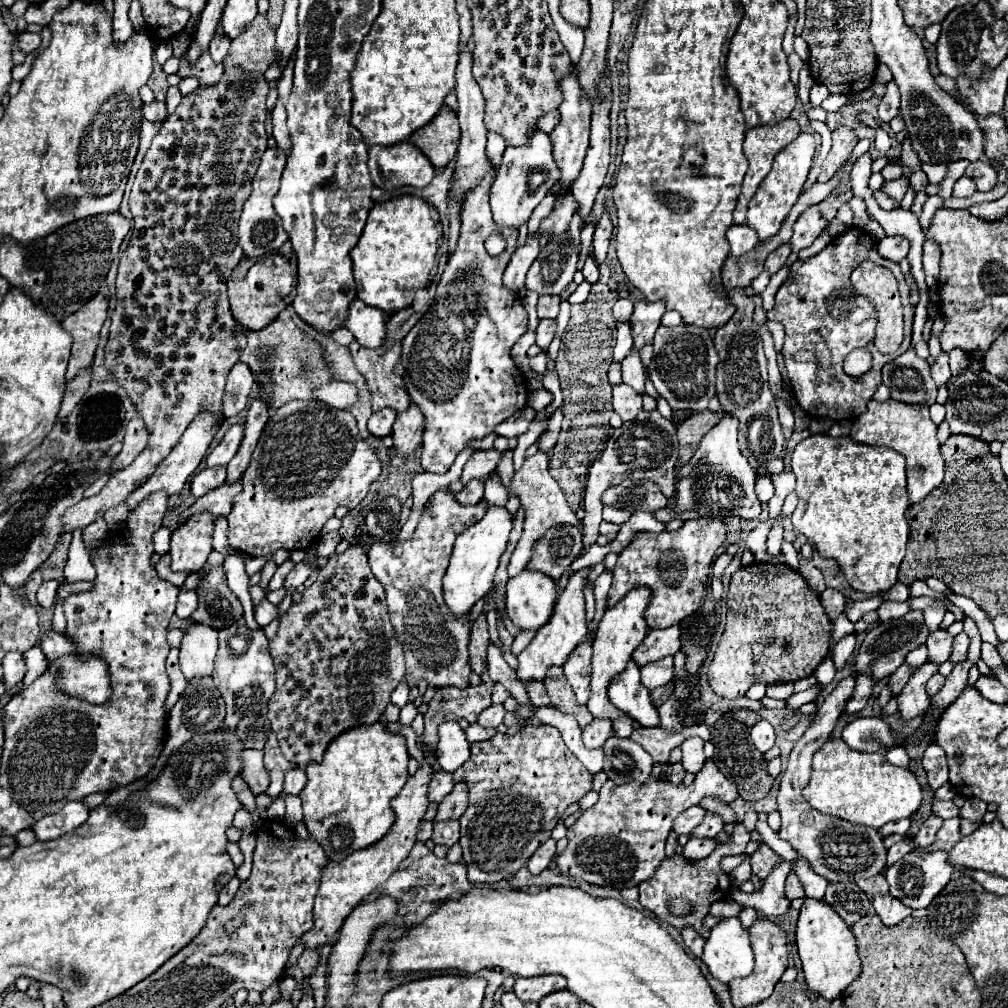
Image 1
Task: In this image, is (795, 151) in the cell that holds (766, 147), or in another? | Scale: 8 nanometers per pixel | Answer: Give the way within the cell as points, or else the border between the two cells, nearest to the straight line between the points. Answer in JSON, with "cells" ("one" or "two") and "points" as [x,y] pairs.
{"cells":"two","points":[[744,224],[750,200],[756,194],[762,180],[770,173],[776,154],[790,144],[790,142],[793,142],[801,132]]}

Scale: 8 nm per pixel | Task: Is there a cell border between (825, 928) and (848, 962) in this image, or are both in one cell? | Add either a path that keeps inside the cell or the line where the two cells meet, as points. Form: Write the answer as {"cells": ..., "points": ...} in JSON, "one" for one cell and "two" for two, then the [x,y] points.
{"cells":"one","points":[[840,956]]}

